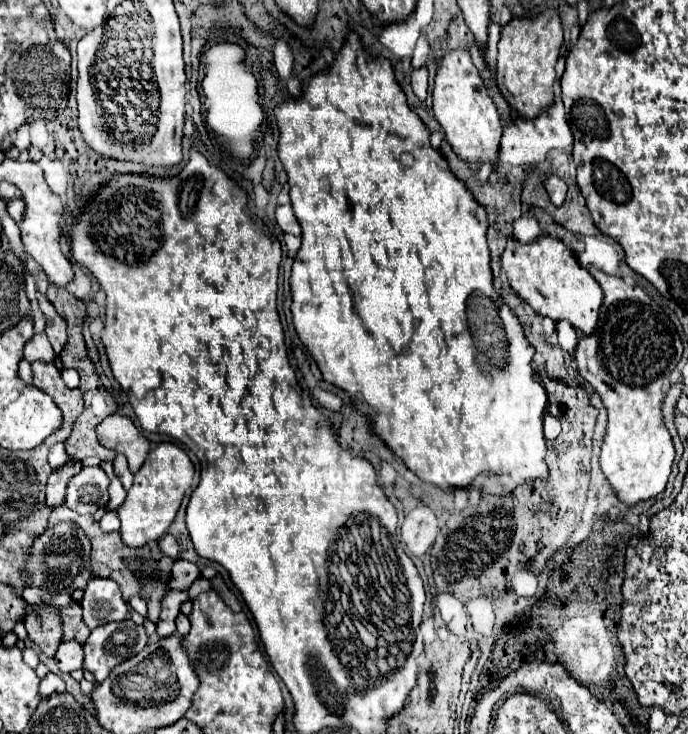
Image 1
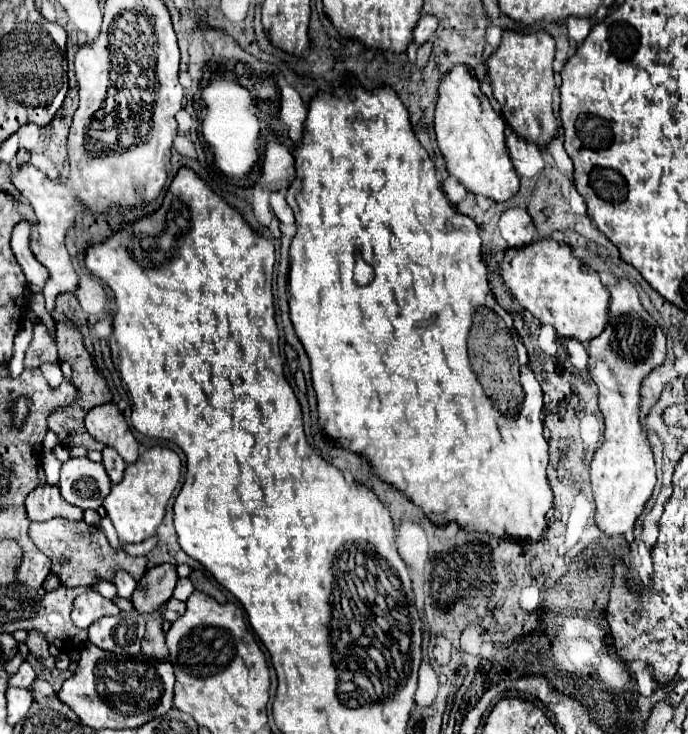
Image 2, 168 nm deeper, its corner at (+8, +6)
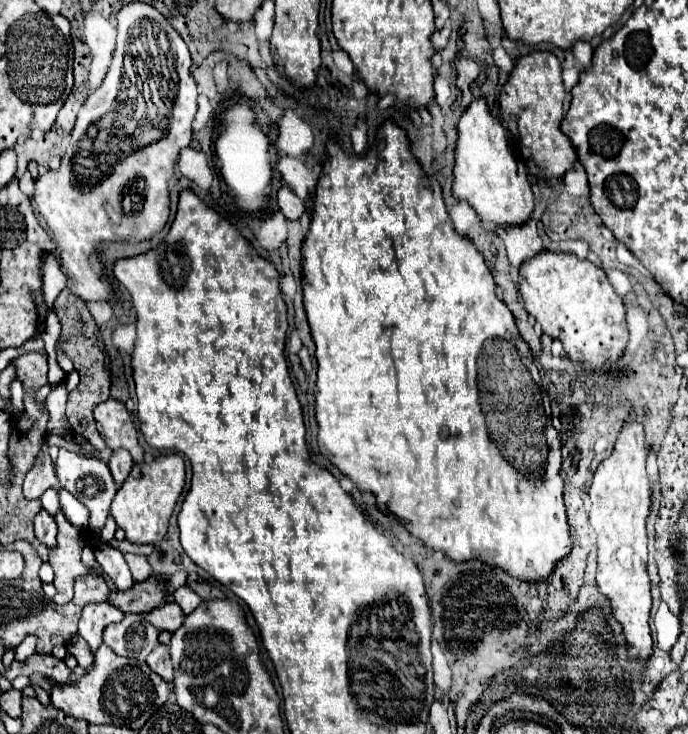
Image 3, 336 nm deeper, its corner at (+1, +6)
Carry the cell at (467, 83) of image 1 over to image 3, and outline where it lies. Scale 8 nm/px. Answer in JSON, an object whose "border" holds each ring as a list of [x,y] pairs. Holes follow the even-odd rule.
{"border":[[[475,99],[461,113],[457,123],[453,193],[455,199],[469,201],[479,217],[491,223],[493,229],[525,223],[533,213],[533,191],[527,181],[527,171],[525,165],[519,165],[511,143],[511,133],[491,115],[483,99]]]}

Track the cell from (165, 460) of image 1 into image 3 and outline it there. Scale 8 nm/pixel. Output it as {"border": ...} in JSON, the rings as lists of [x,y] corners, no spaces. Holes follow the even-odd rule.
{"border":[[[161,455],[155,457],[151,463],[137,463],[133,465],[129,477],[119,487],[113,503],[111,515],[115,517],[117,525],[125,531],[125,539],[131,543],[157,543],[167,533],[169,517],[175,509],[177,499],[185,489],[185,465],[181,455]]]}

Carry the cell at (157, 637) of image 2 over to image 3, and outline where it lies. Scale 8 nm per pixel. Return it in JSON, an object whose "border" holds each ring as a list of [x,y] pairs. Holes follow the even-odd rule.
{"border":[[[157,643],[155,649],[149,653],[147,657],[147,665],[157,673],[161,675],[163,679],[171,681],[173,679],[173,667],[171,667],[171,661],[169,661],[169,647],[163,645],[163,643]]]}

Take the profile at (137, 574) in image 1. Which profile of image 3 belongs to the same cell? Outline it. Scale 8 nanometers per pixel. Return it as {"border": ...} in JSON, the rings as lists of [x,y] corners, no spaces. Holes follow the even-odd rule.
{"border":[[[57,511],[55,515],[59,533],[57,533],[57,545],[49,549],[49,565],[55,571],[55,589],[57,595],[53,597],[55,603],[65,605],[73,599],[73,583],[77,577],[85,575],[87,570],[81,560],[83,541],[77,539],[77,527],[69,525],[67,517]]]}

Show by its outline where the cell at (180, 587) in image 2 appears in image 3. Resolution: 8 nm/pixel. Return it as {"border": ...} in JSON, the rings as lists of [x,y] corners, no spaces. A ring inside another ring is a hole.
{"border":[[[187,585],[179,587],[179,589],[173,593],[173,597],[175,597],[175,603],[181,605],[181,609],[183,609],[185,615],[189,615],[191,611],[195,611],[197,605],[201,603],[201,597],[199,597],[197,593],[193,593],[193,589],[189,589]]]}

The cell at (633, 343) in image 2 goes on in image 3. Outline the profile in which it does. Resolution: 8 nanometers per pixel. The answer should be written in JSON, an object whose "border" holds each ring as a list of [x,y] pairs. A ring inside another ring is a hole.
{"border":[[[641,423],[623,425],[613,453],[601,461],[597,467],[589,497],[589,521],[597,533],[597,585],[599,591],[609,597],[615,619],[623,625],[625,639],[629,643],[629,657],[639,657],[645,661],[651,653],[651,629],[649,629],[649,611],[651,611],[651,593],[647,577],[647,517],[651,513],[653,491],[647,477],[647,447],[645,431]]]}

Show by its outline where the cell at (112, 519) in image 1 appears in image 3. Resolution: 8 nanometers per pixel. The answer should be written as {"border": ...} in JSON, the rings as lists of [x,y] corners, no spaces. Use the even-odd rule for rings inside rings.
{"border":[[[127,553],[127,555],[125,555],[125,561],[127,561],[127,565],[129,565],[135,581],[145,581],[147,577],[151,577],[153,571],[151,571],[151,567],[149,567],[149,563],[147,563],[147,557]]]}

